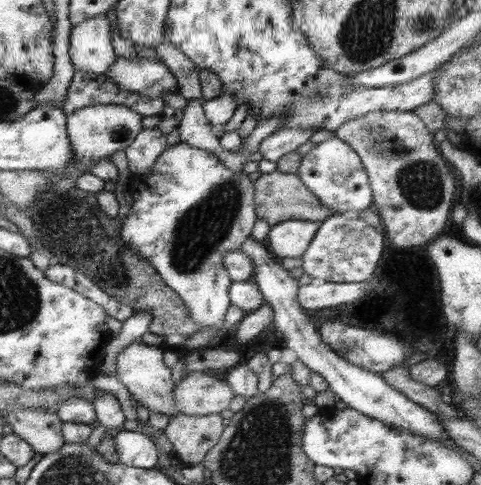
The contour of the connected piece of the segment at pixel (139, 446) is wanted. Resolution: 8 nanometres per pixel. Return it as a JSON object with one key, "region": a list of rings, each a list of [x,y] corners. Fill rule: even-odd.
{"region":[[[141,431],[118,432],[115,446],[121,464],[148,469],[158,467],[159,453],[156,444]]]}

